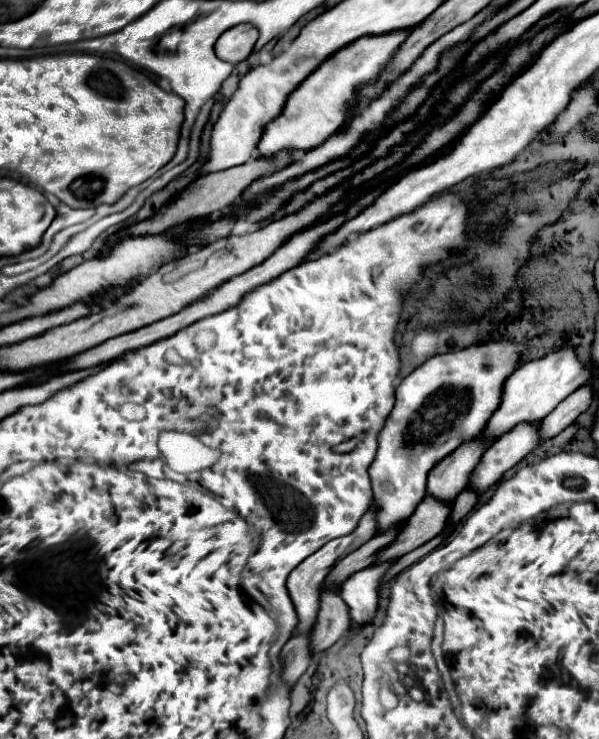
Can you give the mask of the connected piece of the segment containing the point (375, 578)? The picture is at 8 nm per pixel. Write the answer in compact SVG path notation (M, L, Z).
M382 561L372 563L366 569L360 569L352 573L340 587L340 593L344 595L344 601L348 601L348 607L352 609L352 625L364 625L370 623L376 607L378 607L378 587L382 583L382 577L396 561Z

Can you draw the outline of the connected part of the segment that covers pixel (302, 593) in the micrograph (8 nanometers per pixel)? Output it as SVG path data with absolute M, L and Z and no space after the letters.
M372 505L372 507L364 513L364 517L360 519L358 527L356 527L352 533L328 541L324 547L320 547L316 553L312 553L312 557L304 559L302 565L298 565L298 567L290 573L286 585L288 585L290 597L292 597L292 601L294 601L296 613L298 613L298 617L300 617L300 625L298 625L298 629L296 629L296 633L300 633L300 629L308 629L308 625L312 625L312 623L316 621L318 603L320 603L320 585L324 583L324 579L326 579L326 575L332 571L332 567L334 567L340 559L344 559L346 555L350 555L354 549L358 549L360 545L364 545L368 539L372 539L374 533L378 531L376 513L378 513L378 509L376 509L376 505Z

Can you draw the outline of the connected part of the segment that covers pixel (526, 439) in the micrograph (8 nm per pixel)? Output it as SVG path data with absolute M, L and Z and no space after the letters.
M526 421L516 425L516 429L510 429L508 433L504 433L504 437L498 437L498 441L492 443L492 447L488 449L488 453L484 453L468 485L472 485L472 489L480 489L480 493L486 491L510 467L522 461L538 445L540 445L540 421Z

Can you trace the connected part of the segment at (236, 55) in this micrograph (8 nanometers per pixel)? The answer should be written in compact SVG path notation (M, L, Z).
M244 23L244 25L234 25L228 31L224 31L218 39L218 57L222 61L228 61L232 65L244 61L250 53L252 47L258 39L258 29Z

